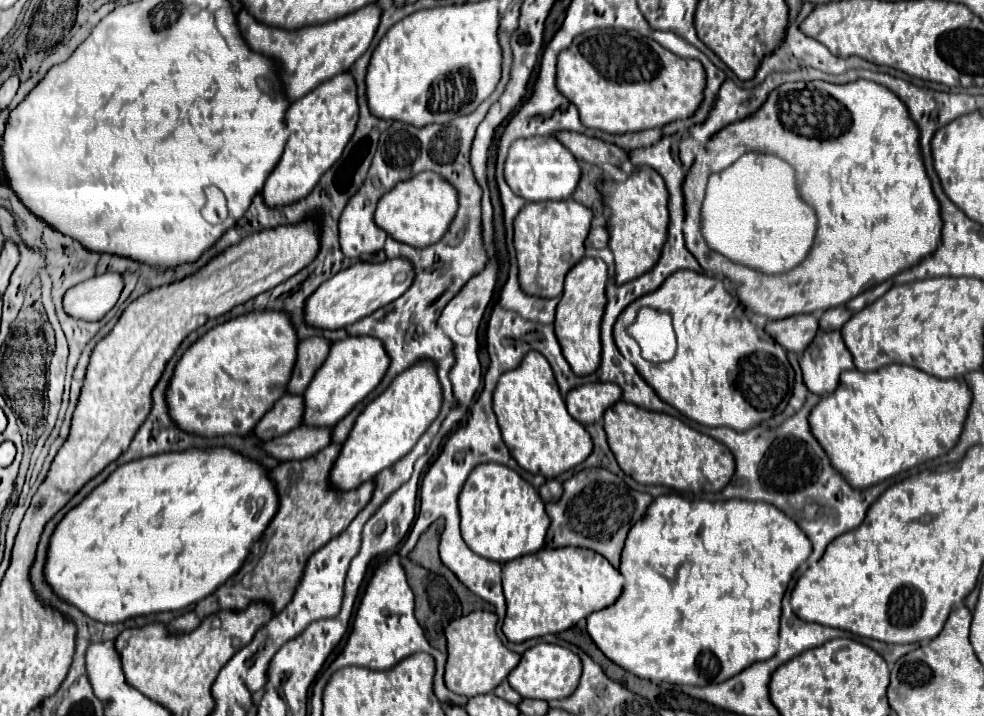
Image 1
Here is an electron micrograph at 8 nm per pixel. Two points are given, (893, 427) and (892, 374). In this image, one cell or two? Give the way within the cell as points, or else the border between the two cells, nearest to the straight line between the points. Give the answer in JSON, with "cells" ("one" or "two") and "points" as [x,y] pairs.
{"cells":"one","points":[[890,427]]}

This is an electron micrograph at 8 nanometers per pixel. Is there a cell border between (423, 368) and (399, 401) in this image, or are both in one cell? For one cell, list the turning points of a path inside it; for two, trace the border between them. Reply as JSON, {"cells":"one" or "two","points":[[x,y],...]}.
{"cells":"one","points":[[401,384]]}

